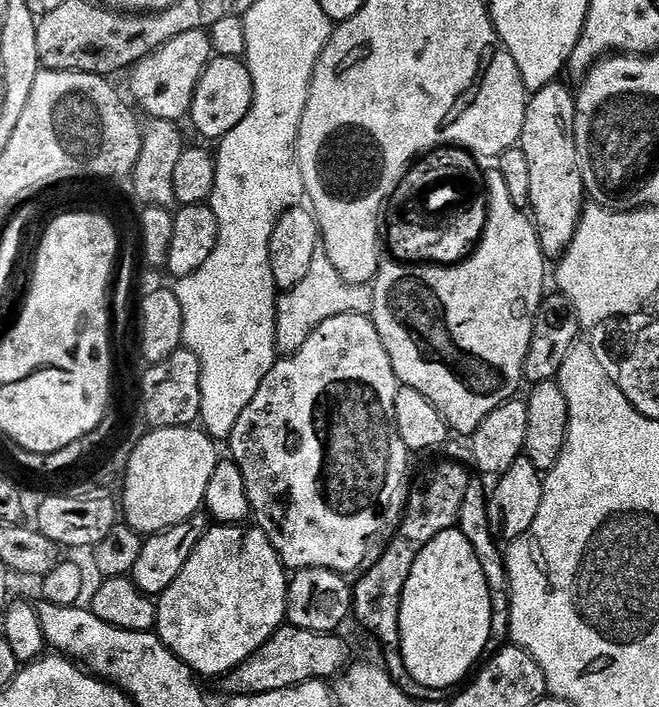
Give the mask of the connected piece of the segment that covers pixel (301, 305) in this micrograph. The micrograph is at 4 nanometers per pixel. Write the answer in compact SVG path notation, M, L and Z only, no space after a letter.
M321 246L314 250L314 262L298 286L287 289L276 301L276 350L280 354L296 352L310 338L310 334L326 318L338 318L338 314L372 315L372 290L367 284L351 284L334 270L334 265Z

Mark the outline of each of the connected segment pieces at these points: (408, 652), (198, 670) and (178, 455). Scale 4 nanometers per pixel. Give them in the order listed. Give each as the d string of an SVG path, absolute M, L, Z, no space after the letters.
M459 527L447 528L435 536L414 558L414 570L410 570L400 595L399 659L414 682L433 690L455 689L455 684L481 663L480 655L490 648L491 590L483 573L485 561L468 539L469 533Z
M239 524L209 527L198 546L194 546L194 554L186 558L182 574L178 574L178 578L174 578L174 582L170 582L167 590L159 596L154 631L162 643L197 677L223 678L239 664L246 662L246 658L254 655L285 623L289 583L289 573L262 529Z
M196 426L154 428L145 433L128 460L122 516L134 531L155 534L173 528L201 511L206 486L210 486L210 474L214 474L218 463L218 444Z

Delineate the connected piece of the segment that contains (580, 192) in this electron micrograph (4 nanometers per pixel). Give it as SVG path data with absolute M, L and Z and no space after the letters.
M561 82L548 84L542 90L531 93L526 110L526 118L522 122L522 134L518 147L526 154L526 162L530 162L530 219L536 226L536 233L545 257L549 261L559 261L564 251L570 246L574 234L578 230L580 216L586 207L586 188L584 192L584 176L580 173L582 156L576 149L576 112L578 100L566 85Z

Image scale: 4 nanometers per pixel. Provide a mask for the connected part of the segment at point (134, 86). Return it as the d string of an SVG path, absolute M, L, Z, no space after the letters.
M189 30L186 34L178 34L178 38L170 38L170 42L166 42L158 51L132 65L132 77L128 80L133 96L131 99L140 103L139 111L145 117L183 121L183 116L185 119L191 113L196 87L213 55L212 43L205 30Z

